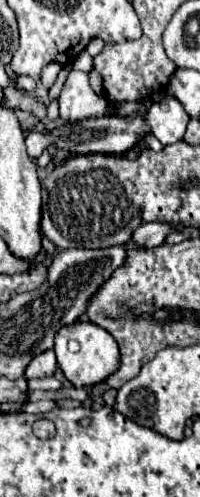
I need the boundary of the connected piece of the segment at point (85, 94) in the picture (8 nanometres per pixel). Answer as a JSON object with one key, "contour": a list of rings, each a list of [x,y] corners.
{"contour":[[[70,70],[70,76],[60,94],[60,116],[68,122],[84,120],[86,116],[110,116],[110,106],[88,84],[88,74]]]}

